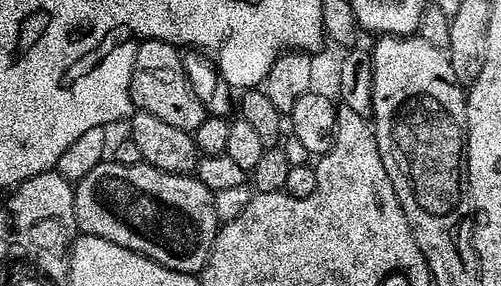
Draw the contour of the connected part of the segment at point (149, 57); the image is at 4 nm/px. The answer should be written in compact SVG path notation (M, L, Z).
M153 38L141 41L139 45L140 47L135 47L130 63L132 79L128 85L128 93L132 95L133 107L150 112L150 116L158 116L158 120L166 120L166 124L171 124L174 128L196 131L203 124L206 111L202 100L194 96L190 80L186 80L181 51L169 42Z

